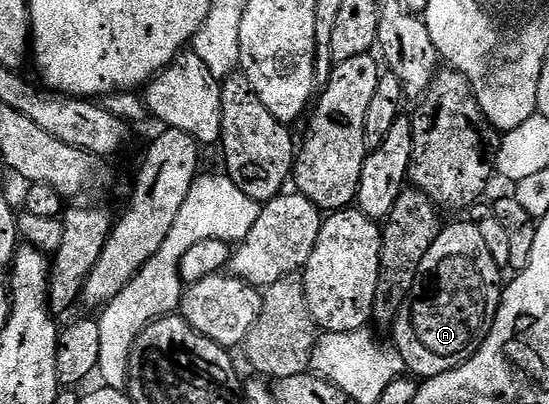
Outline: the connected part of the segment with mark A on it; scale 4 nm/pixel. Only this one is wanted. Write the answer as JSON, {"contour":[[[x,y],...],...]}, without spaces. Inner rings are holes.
{"contour":[[[463,221],[463,223],[454,223],[451,227],[443,226],[441,230],[439,230],[438,235],[434,238],[432,245],[428,249],[428,253],[424,253],[424,261],[420,261],[420,269],[418,270],[414,287],[410,290],[409,300],[400,309],[398,320],[396,320],[392,328],[392,334],[394,334],[393,346],[401,354],[405,370],[409,372],[411,376],[417,377],[422,381],[435,379],[437,375],[443,375],[452,370],[452,368],[459,367],[462,363],[467,363],[467,361],[482,348],[482,342],[488,337],[488,333],[494,324],[498,307],[502,304],[502,292],[504,290],[504,279],[502,283],[502,275],[503,272],[498,268],[491,254],[488,253],[487,243],[480,237],[480,229],[476,224]]]}

